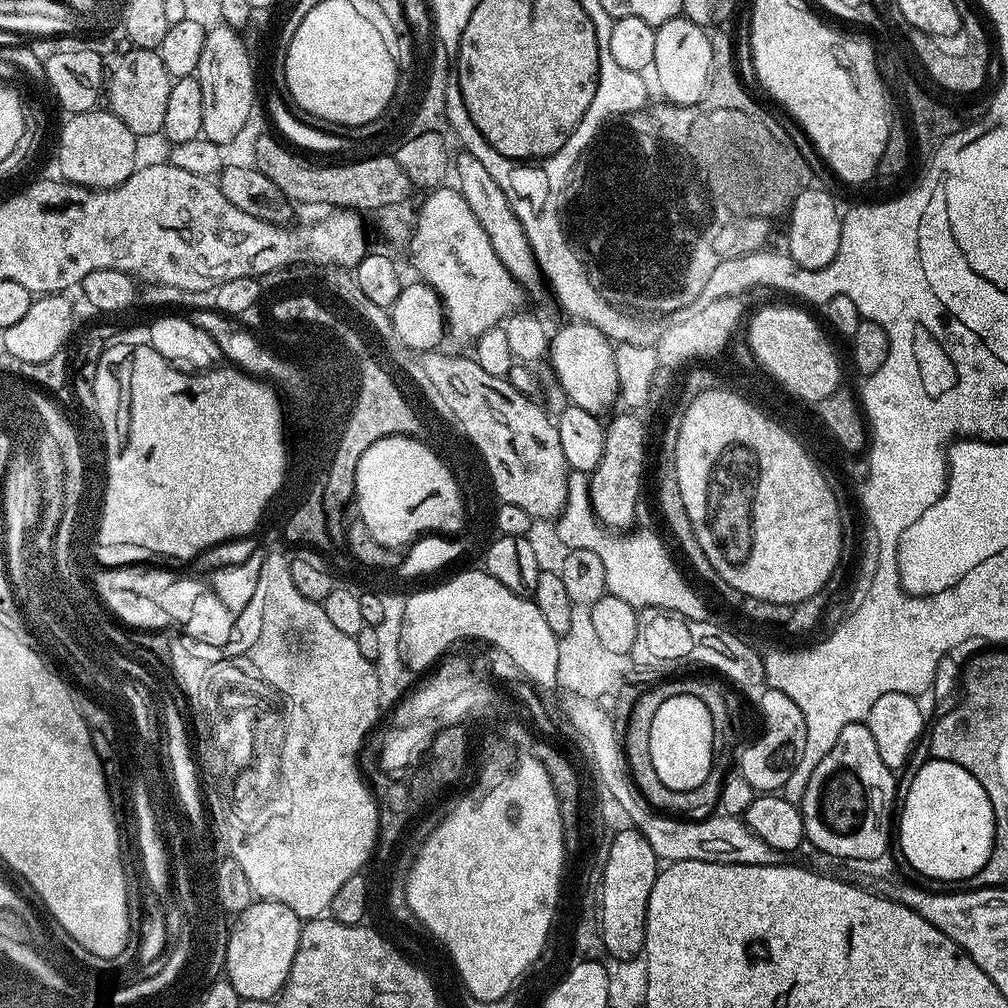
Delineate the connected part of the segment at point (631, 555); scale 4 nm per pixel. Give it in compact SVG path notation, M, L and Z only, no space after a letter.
M569 471L568 473L568 497L565 500L564 508L559 516L554 520L556 525L556 536L565 545L568 550L594 550L598 558L602 558L602 566L606 570L607 595L622 598L622 602L632 605L639 610L642 608L665 608L674 610L678 614L687 616L689 620L709 619L710 613L704 605L704 600L684 581L682 573L676 569L676 564L672 561L672 556L668 553L668 548L652 532L629 531L627 534L621 534L619 531L605 528L596 515L592 513L592 503L588 493L588 476L583 472Z

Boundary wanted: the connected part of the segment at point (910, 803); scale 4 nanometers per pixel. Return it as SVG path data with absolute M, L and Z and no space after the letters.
M931 758L925 760L925 764L913 774L912 781L908 784L908 793L904 796L904 809L901 812L899 809L898 812L898 820L900 816L900 852L904 855L905 862L914 871L921 872L922 875L929 876L932 880L953 880L953 882L968 880L974 874L978 874L978 870L982 870L982 866L986 866L986 862L992 853L992 843L996 841L996 823L992 813L992 803L986 794L986 790L982 790L978 778L974 778L974 774L970 774L962 766L945 760L933 760Z

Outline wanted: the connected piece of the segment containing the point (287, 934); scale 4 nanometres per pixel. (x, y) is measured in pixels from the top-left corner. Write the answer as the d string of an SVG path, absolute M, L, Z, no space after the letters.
M257 899L245 912L235 917L228 934L224 968L226 979L234 986L241 1000L270 1000L278 996L298 951L302 921L282 902Z

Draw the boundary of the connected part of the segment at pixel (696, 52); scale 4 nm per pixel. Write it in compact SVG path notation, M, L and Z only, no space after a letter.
M683 15L676 16L673 20L667 20L656 28L654 38L654 62L652 63L656 80L660 83L660 92L665 101L670 104L697 104L704 99L708 91L712 74L712 42L709 33L699 28L694 22L684 19Z

